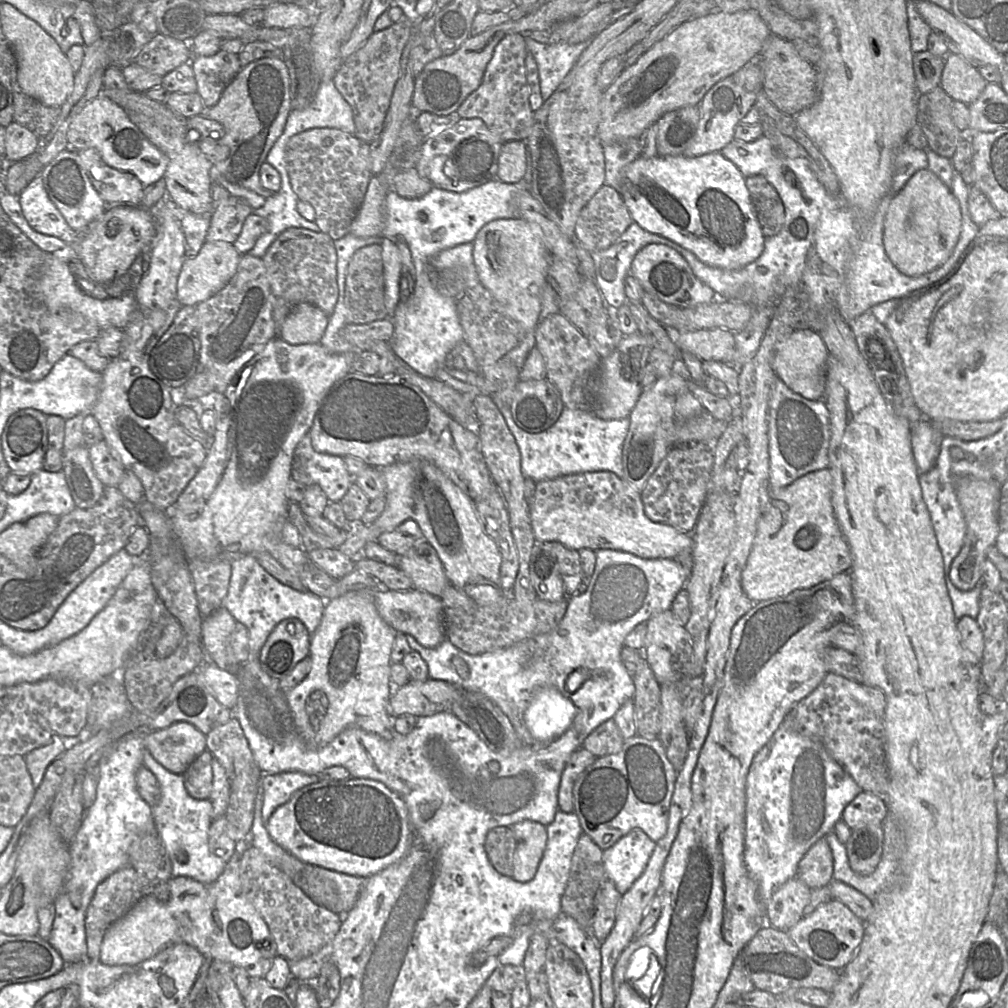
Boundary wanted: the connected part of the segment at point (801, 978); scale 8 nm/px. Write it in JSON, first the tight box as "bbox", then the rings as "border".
{"bbox":[738,924,840,995],"border":[[[764,924],[738,955],[740,967],[755,987],[781,995],[792,988],[820,988],[829,993],[840,980],[840,971],[821,965],[808,957],[792,941],[787,931]]]}

